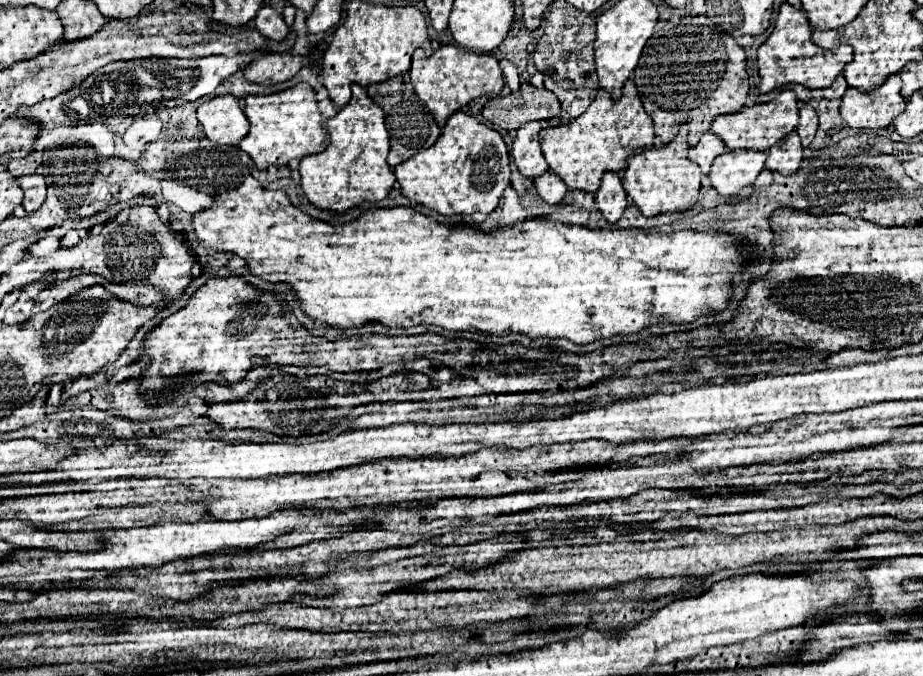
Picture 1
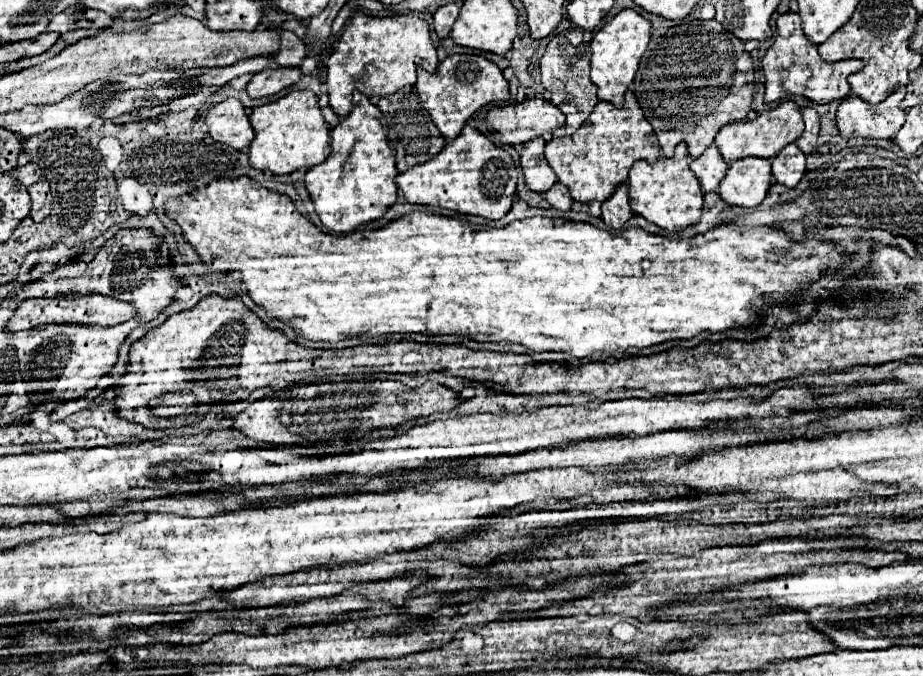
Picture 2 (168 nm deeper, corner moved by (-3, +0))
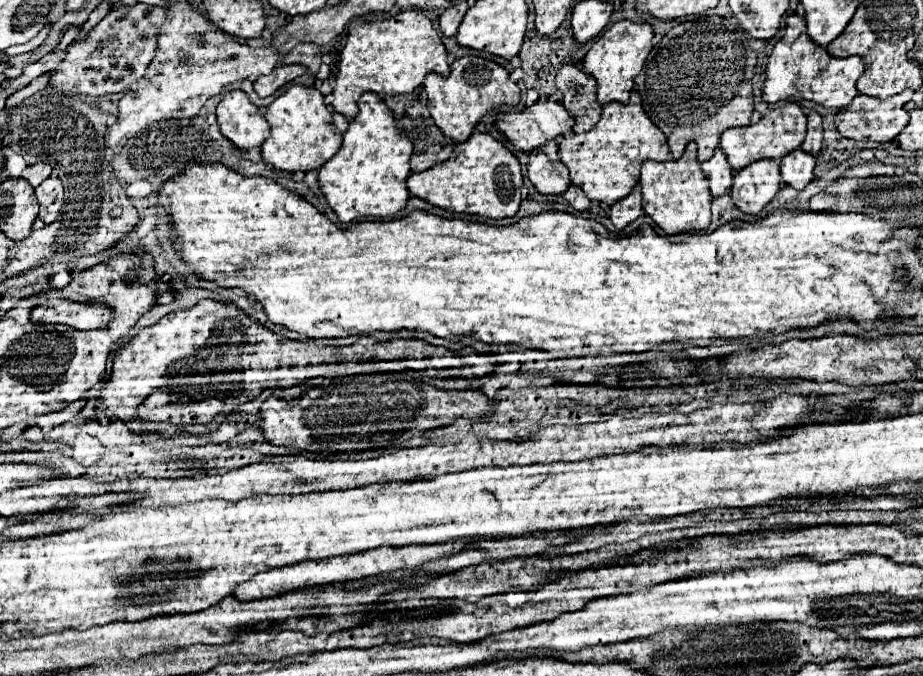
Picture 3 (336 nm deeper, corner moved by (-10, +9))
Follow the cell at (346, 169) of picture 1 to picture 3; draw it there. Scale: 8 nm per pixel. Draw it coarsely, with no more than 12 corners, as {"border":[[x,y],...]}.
{"border":[[376,93],[320,189],[340,223],[390,217],[410,199],[414,145]]}

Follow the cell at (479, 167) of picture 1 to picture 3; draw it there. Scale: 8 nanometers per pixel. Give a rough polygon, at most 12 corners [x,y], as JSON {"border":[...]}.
{"border":[[474,131],[454,157],[408,177],[454,213],[514,217],[518,159]]}

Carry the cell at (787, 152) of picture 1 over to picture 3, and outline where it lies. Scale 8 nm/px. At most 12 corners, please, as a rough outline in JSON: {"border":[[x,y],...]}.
{"border":[[802,149],[780,159],[782,181],[802,191],[816,159]]}

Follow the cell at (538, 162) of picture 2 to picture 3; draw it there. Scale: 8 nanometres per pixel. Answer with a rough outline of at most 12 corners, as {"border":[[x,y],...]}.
{"border":[[550,141],[530,153],[528,179],[536,191],[560,195],[572,183]]}

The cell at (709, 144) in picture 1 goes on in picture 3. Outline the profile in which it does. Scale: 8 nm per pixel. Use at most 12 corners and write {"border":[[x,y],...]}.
{"border":[[722,149],[702,163],[712,197],[730,193],[732,169]]}

